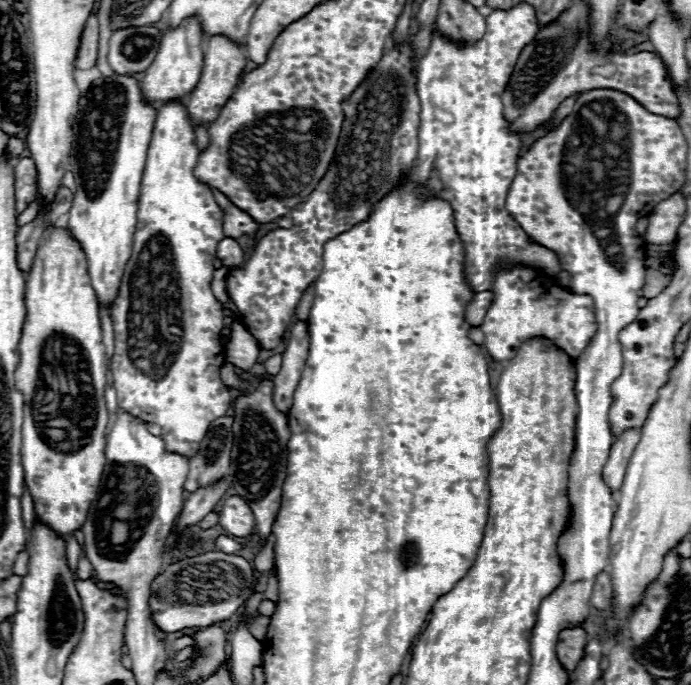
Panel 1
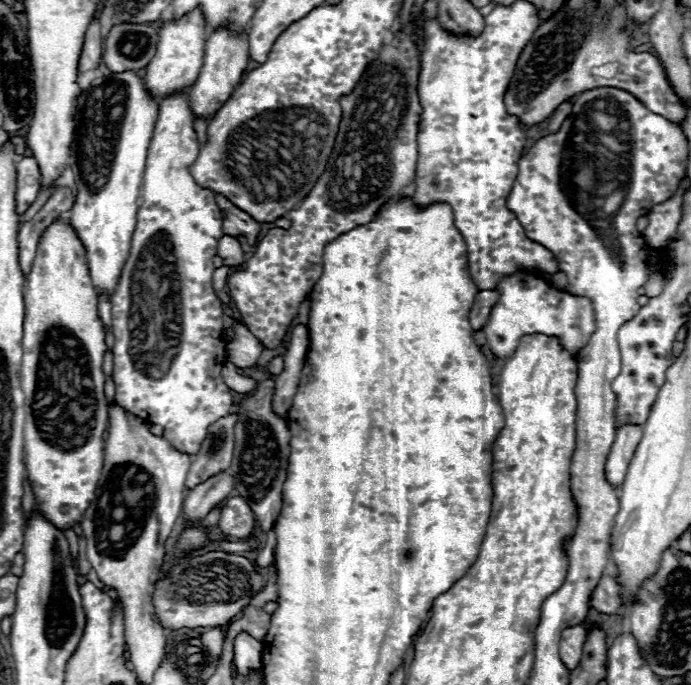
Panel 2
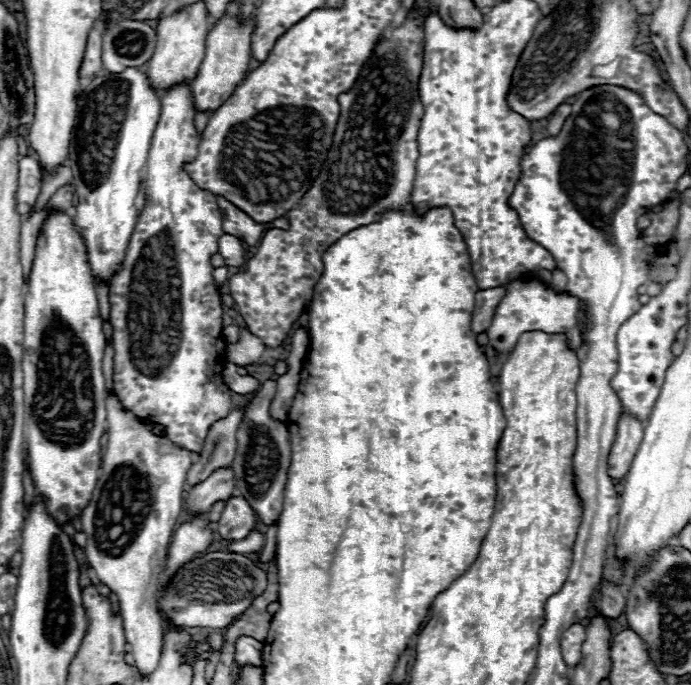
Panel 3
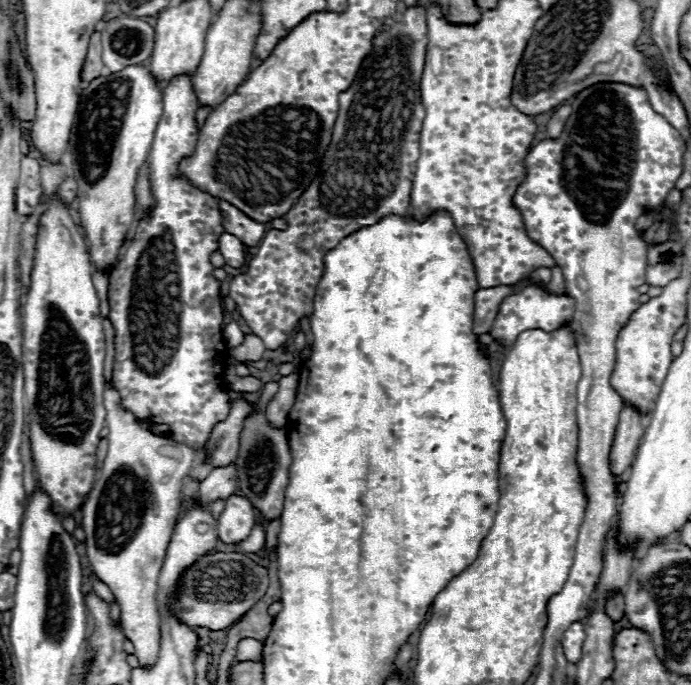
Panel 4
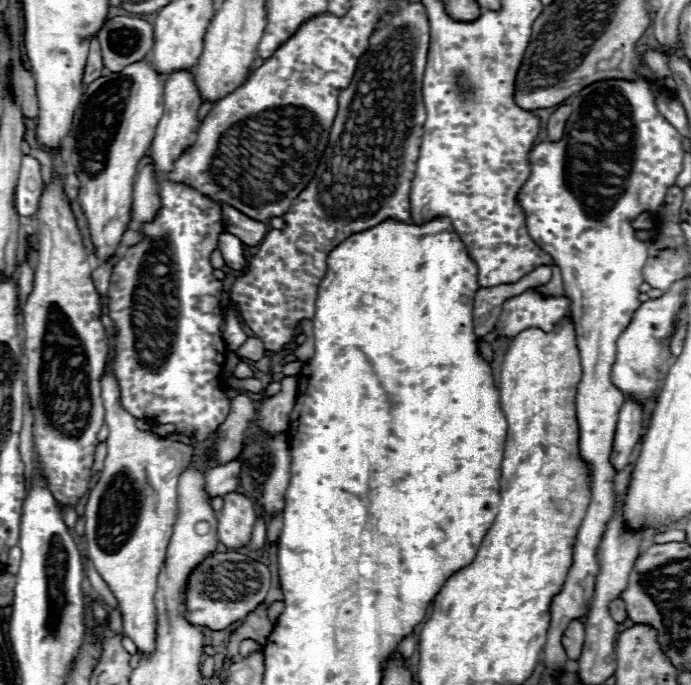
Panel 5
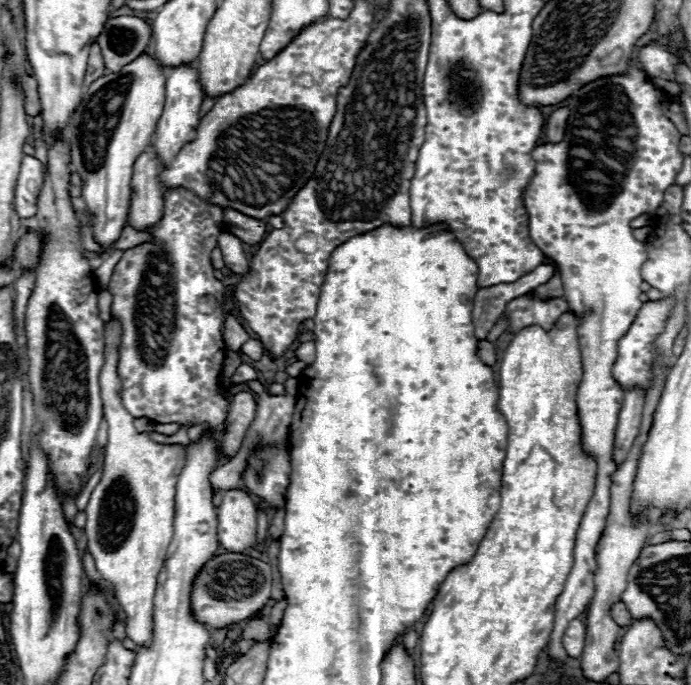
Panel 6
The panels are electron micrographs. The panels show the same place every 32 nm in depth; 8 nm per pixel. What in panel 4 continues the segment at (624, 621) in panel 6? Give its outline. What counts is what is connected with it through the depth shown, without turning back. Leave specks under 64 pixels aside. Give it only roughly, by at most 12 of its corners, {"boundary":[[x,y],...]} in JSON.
{"boundary":[[622,592],[606,602],[606,612],[616,622],[624,618]]}

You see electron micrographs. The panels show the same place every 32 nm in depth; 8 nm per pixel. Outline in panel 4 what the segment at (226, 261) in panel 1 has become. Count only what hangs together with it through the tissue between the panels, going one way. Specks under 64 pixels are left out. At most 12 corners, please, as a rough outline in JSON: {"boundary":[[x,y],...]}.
{"boundary":[[222,234],[218,250],[226,264],[242,268],[246,264],[244,244]]}

